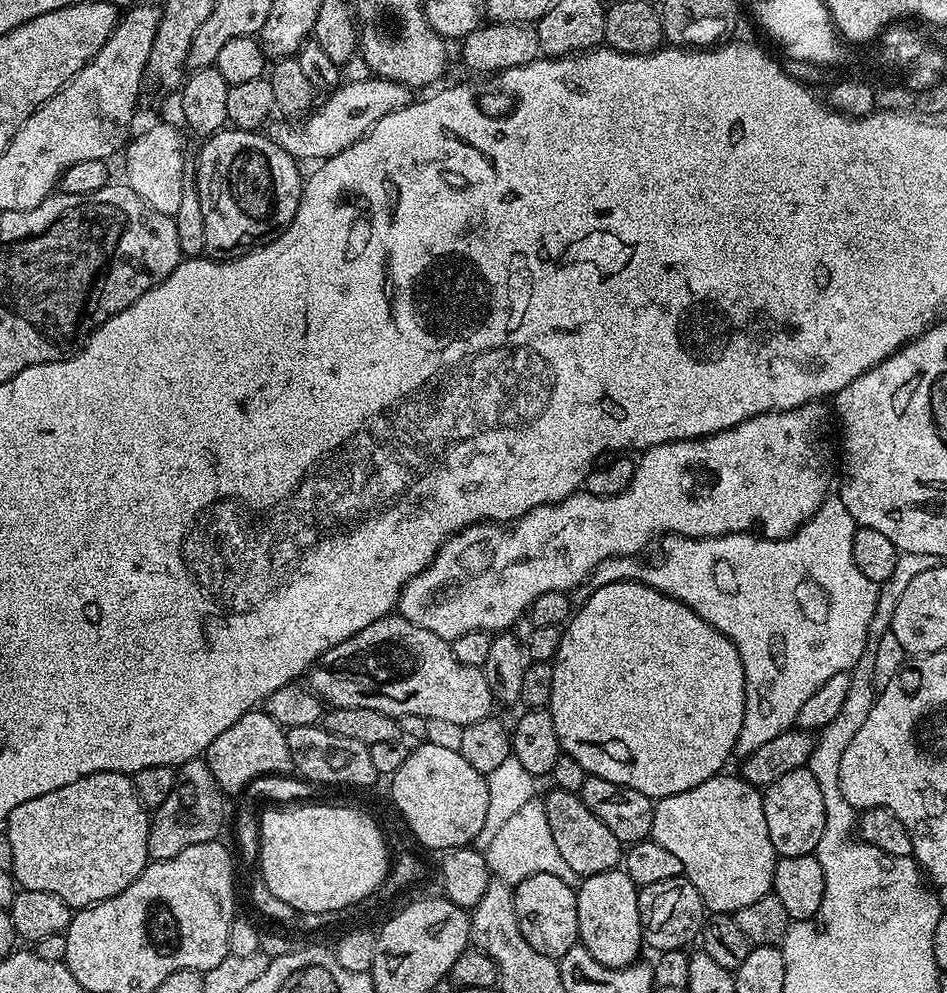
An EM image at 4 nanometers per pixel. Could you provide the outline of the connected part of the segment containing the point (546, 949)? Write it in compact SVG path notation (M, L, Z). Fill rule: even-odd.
M534 874L515 885L514 914L518 914L522 938L526 938L538 954L546 954L550 959L559 961L566 950L577 947L580 931L576 888L562 882L562 878L554 878L554 874Z

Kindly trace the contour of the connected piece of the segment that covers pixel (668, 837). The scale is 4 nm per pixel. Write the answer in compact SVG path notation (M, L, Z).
M728 775L711 776L706 782L682 794L661 796L655 801L651 839L656 840L658 846L666 846L666 850L670 850L677 856L678 862L682 862L683 876L694 882L694 890L702 894L702 902L709 913L735 914L742 910L742 906L750 906L758 902L758 898L769 895L778 859L770 842L770 830L766 830L761 789L747 784L739 775Z

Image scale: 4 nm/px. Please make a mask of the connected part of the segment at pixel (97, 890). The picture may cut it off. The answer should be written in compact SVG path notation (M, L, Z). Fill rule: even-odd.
M95 772L70 786L50 790L50 794L38 794L30 802L22 802L8 816L6 834L10 838L10 850L14 854L12 875L23 890L46 890L62 898L74 910L88 908L103 900L122 894L138 874L149 864L148 826L149 809L136 796L132 776L123 772Z

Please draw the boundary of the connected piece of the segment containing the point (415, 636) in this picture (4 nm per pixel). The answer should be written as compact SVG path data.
M389 614L370 622L370 626L362 626L362 630L323 652L307 673L306 683L325 705L378 710L397 718L406 714L422 714L422 718L427 720L447 718L449 722L466 725L494 712L492 687L484 676L484 669L458 662L449 641L438 638L438 634L430 634L430 630L422 630L422 626L414 626L414 622L399 614Z

